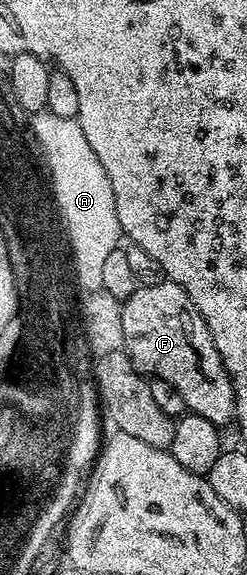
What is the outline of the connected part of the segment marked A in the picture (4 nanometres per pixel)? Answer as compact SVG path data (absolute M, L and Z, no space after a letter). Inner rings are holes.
M48 110L35 112L29 119L33 133L31 136L46 157L46 173L49 182L58 191L58 200L76 247L75 258L80 271L80 280L76 283L102 290L104 262L122 241L111 181L77 119L59 117Z

